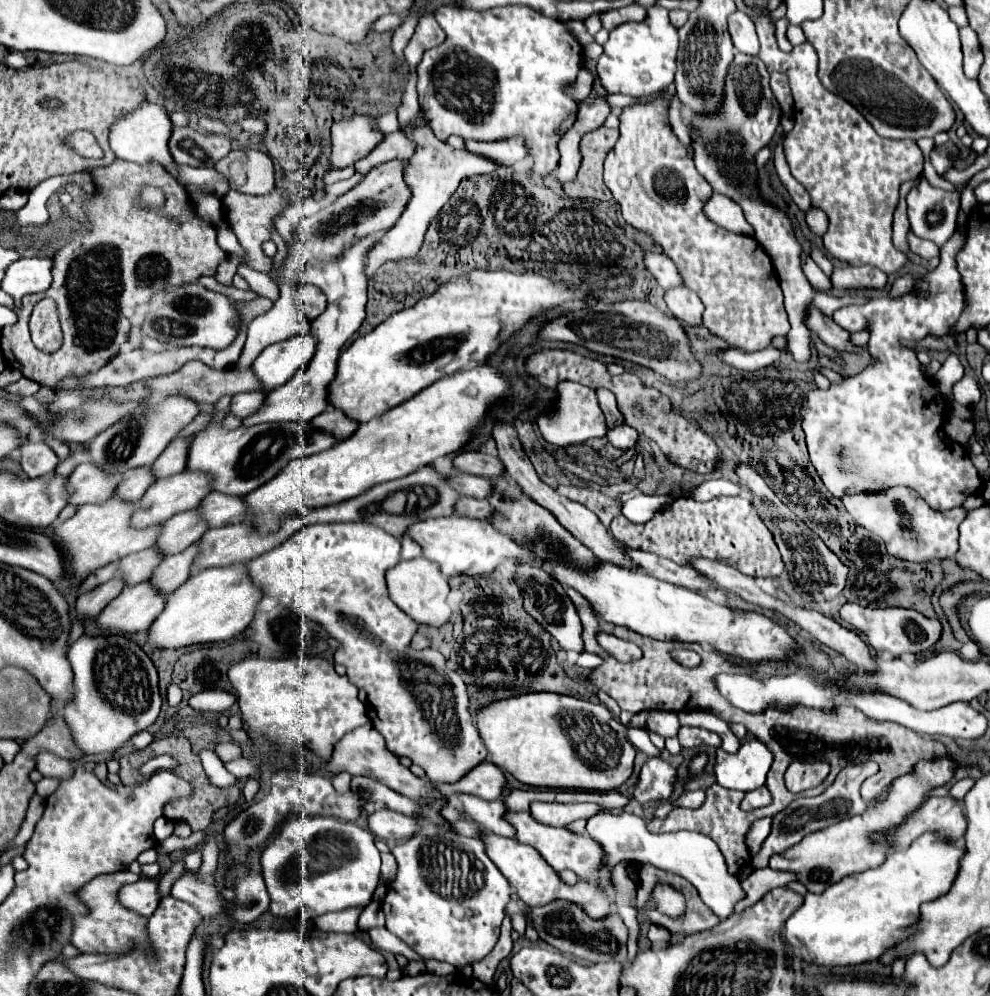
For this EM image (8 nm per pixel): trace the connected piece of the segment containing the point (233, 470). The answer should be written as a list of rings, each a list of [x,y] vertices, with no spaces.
[[[224,396],[218,400],[216,408],[218,414],[210,422],[206,430],[196,434],[190,456],[188,456],[188,470],[202,470],[214,478],[212,488],[226,494],[250,494],[258,486],[272,480],[290,460],[308,458],[312,454],[324,452],[332,448],[338,440],[334,434],[324,430],[316,430],[308,422],[276,422],[276,424],[256,424],[256,426],[240,426],[236,430],[226,430],[222,420],[226,418],[230,398]]]

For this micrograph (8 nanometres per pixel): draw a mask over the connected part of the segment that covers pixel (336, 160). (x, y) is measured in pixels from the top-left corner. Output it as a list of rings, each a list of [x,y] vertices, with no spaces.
[[[352,114],[331,127],[330,161],[334,170],[343,169],[368,156],[380,142],[384,134],[376,128],[370,114]]]

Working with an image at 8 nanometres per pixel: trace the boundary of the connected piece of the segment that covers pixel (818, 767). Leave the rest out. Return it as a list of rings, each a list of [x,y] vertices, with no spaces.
[[[794,760],[784,774],[786,788],[794,794],[808,788],[816,788],[818,784],[824,782],[828,772],[830,772],[830,764],[826,760],[814,760],[814,762]]]

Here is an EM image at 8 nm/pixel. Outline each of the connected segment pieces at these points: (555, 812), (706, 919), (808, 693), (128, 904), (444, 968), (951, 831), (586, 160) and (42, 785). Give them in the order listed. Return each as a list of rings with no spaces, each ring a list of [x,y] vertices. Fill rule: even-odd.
[[[532,802],[530,814],[534,820],[548,824],[548,826],[568,826],[570,822],[578,818],[592,818],[594,814],[606,810],[604,806],[594,803],[556,803],[556,802]]]
[[[682,888],[684,896],[686,896],[686,902],[688,902],[688,908],[686,908],[686,914],[678,920],[672,920],[656,910],[650,910],[650,912],[642,912],[644,916],[648,916],[654,924],[660,924],[664,928],[668,928],[672,934],[682,934],[688,936],[692,932],[700,932],[700,930],[706,930],[706,928],[712,928],[714,924],[720,922],[720,918],[716,914],[712,914],[712,910],[708,910],[708,906],[704,906],[704,902],[700,902],[698,898],[698,890],[690,890],[690,888]]]
[[[720,674],[716,678],[720,694],[734,704],[740,710],[758,714],[764,712],[766,708],[780,708],[780,710],[790,710],[794,704],[804,704],[810,708],[820,708],[820,710],[832,710],[834,704],[834,694],[826,690],[816,676],[786,676],[786,678],[770,678],[770,680],[758,680],[752,676],[734,676],[734,674]]]
[[[140,878],[138,882],[124,884],[118,890],[118,902],[124,908],[134,910],[136,914],[150,918],[152,912],[158,908],[158,902],[160,902],[158,882],[156,880],[148,880],[148,878]]]
[[[434,959],[424,960],[427,971],[432,972],[433,974],[438,974],[438,976],[451,974],[451,972],[455,972],[455,968],[447,963]]]
[[[932,796],[924,802],[922,808],[918,808],[912,818],[904,822],[896,832],[890,834],[892,848],[906,848],[914,838],[918,838],[924,832],[944,832],[948,840],[962,838],[966,834],[966,816],[958,800],[952,796]]]
[[[600,126],[592,132],[586,132],[580,140],[580,170],[572,182],[560,184],[562,190],[572,198],[596,198],[596,200],[610,200],[612,192],[604,184],[602,178],[602,164],[606,154],[618,142],[618,130]]]
[[[43,777],[35,784],[36,793],[43,798],[47,798],[58,788],[59,784],[57,779]]]

